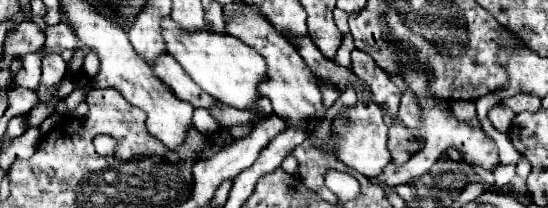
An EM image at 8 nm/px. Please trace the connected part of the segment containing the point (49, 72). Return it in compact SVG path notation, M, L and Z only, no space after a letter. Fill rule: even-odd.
M44 49L38 53L42 55L42 83L56 85L66 73L66 61L58 53L46 53Z

